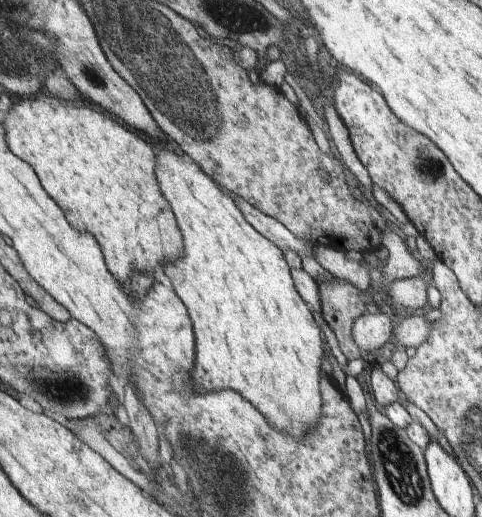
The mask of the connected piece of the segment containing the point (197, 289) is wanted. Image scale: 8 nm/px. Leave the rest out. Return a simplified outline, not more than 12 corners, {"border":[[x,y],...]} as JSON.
{"border":[[164,133],[185,239],[162,267],[193,320],[198,394],[300,438],[323,331],[280,247]]}

